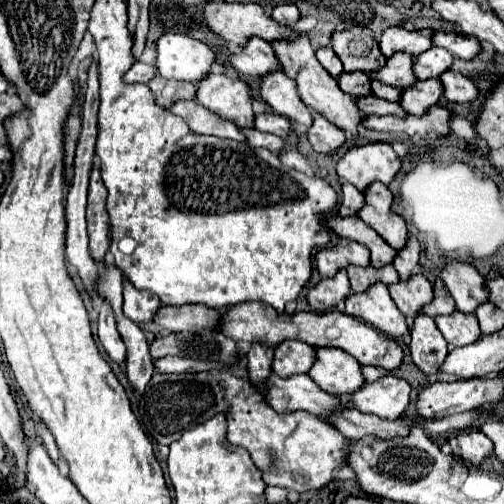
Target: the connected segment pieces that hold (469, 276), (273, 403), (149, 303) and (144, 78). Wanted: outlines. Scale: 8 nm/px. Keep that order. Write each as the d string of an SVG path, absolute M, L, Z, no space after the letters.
M451 259L441 269L441 279L447 285L451 297L455 299L457 311L461 313L473 313L479 303L487 301L485 279L471 263Z
M273 371L267 377L265 391L261 395L265 403L277 413L303 409L311 415L325 419L333 409L343 407L337 397L319 389L309 375L291 375L283 379Z
M123 279L123 313L135 323L151 321L159 307L159 299L149 291L139 291L129 279Z
M135 61L123 79L125 79L125 83L147 83L151 77L155 77L155 67Z

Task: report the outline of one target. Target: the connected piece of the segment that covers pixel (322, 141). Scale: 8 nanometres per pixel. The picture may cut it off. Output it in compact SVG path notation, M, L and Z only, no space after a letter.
M313 113L313 125L307 131L309 143L317 153L331 153L345 141L345 131L325 119L321 113Z

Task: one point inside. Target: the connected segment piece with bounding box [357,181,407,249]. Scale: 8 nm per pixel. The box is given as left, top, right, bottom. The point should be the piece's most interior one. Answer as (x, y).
(376, 212)

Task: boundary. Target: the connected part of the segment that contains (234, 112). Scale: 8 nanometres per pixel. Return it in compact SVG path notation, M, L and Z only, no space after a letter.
M207 73L197 83L195 101L237 127L253 127L253 97L249 85L241 79Z

